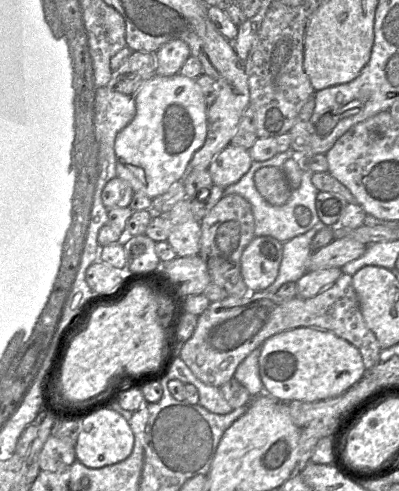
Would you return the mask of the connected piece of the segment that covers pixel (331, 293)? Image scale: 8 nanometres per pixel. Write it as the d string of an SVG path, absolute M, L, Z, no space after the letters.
M343 274L329 287L314 297L302 299L295 296L292 299L282 299L276 293L267 291L251 292L243 297L232 297L211 302L208 308L198 316L196 328L192 336L182 345L179 357L189 367L192 373L203 383L220 388L234 377L239 364L269 337L298 327L318 327L333 332L338 337L354 345L361 353L366 369L380 362L381 347L374 333L367 327L357 294L353 287L352 276Z

